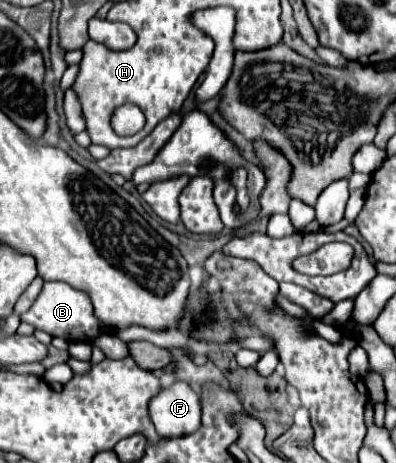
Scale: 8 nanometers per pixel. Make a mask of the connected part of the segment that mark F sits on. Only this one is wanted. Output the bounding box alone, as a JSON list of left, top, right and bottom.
[150,382,200,438]

